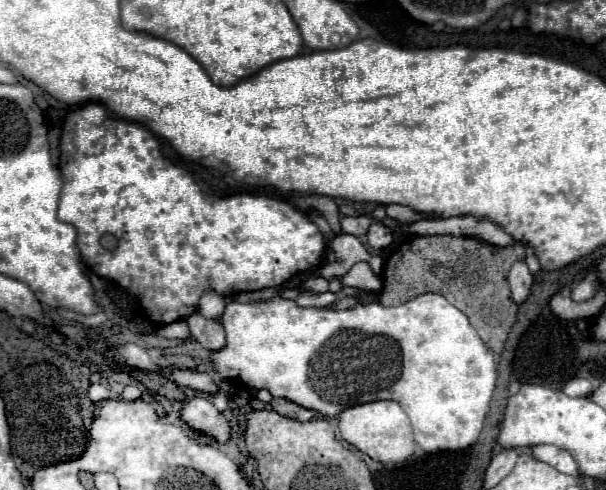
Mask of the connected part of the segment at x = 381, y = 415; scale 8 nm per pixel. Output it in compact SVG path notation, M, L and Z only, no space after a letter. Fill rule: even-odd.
M380 400L380 402L368 402L358 404L348 410L344 410L338 416L338 428L346 442L368 454L372 460L378 460L382 464L398 464L406 462L414 454L414 436L412 426L406 416L406 412L400 408L400 404L392 400Z

